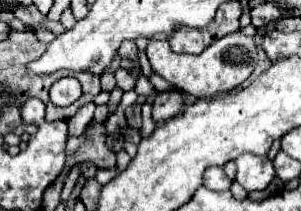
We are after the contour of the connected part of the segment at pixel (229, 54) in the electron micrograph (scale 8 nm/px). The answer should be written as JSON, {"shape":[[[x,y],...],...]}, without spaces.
{"shape":[[[234,32],[228,34],[216,42],[212,42],[202,54],[176,54],[172,52],[168,40],[152,40],[146,48],[148,60],[152,64],[152,70],[166,78],[174,88],[192,94],[194,98],[210,98],[222,92],[230,92],[238,88],[242,82],[248,80],[248,76],[254,72],[258,62],[258,50],[254,44],[254,38]]]}

